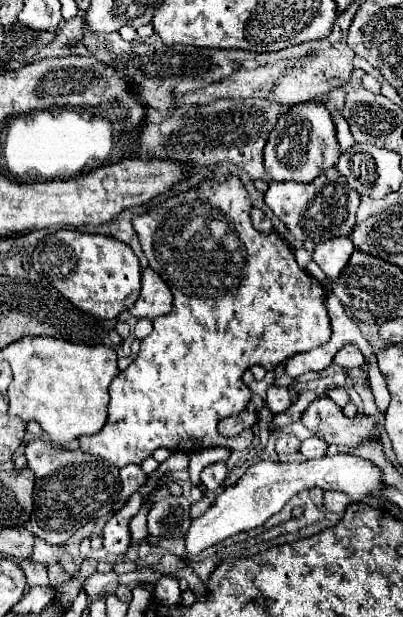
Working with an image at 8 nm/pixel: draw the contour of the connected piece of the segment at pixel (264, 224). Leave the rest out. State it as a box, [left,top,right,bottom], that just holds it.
[252,209,274,235]

